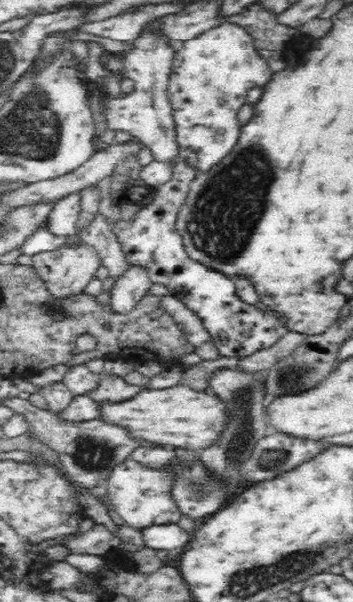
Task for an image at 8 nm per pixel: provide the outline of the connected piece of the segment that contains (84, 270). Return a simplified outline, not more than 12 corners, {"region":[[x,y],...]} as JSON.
{"region":[[79,241],[32,256],[57,297],[83,293],[101,255]]}

